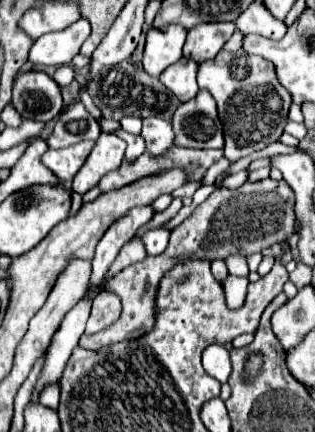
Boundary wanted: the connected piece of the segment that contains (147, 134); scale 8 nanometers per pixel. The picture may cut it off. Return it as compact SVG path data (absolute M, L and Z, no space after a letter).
M158 116L144 118L142 138L146 140L146 150L152 156L162 156L162 154L166 154L174 146L172 124L162 120L162 118L158 118Z

